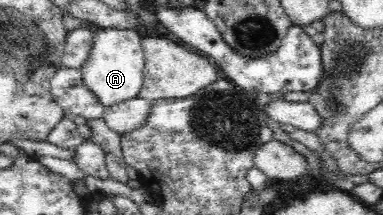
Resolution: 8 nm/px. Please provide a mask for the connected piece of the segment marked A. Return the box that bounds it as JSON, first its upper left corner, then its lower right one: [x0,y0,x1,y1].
[80,26,145,108]

